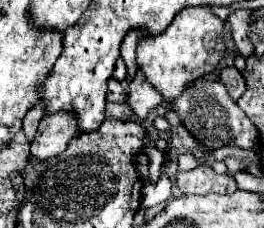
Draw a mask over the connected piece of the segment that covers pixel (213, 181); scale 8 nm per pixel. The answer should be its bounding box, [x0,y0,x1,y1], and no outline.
[174,165,236,193]

